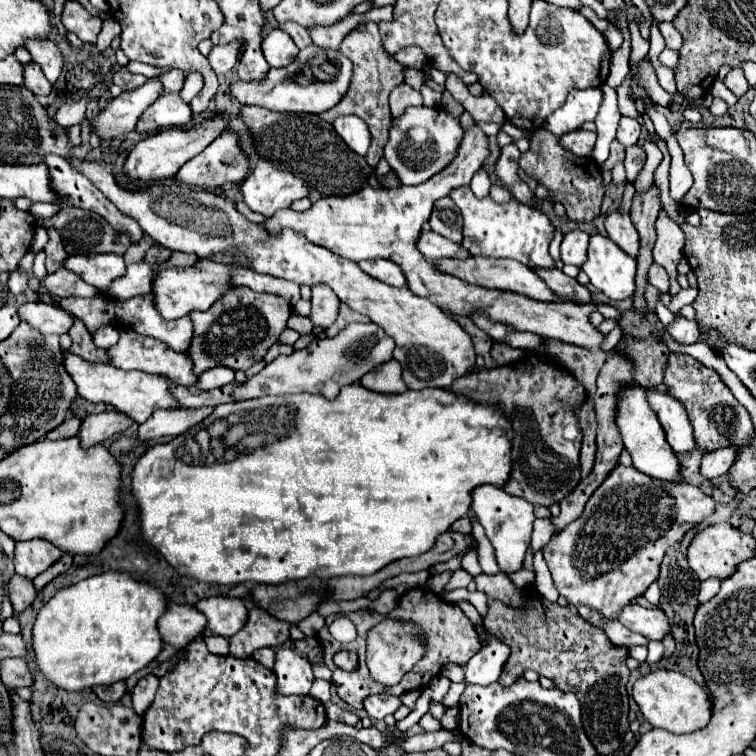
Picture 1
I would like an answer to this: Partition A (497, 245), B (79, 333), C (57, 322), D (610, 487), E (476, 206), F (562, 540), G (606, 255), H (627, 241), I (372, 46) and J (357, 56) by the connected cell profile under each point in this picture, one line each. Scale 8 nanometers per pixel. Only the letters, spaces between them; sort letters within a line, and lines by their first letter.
A E
B
C
D F
G
H
I J

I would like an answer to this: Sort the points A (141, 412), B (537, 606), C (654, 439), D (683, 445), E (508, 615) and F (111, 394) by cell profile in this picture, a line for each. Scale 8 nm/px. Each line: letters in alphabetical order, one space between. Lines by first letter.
A F
B E
C
D

